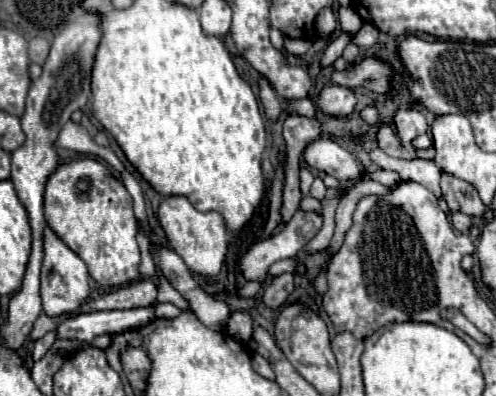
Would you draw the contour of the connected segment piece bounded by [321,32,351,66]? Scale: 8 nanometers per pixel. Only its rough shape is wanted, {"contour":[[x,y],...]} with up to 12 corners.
{"contour":[[341,32],[329,42],[321,66],[333,64],[343,54],[351,34]]}

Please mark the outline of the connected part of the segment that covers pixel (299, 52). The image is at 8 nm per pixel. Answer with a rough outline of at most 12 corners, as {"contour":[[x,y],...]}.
{"contour":[[285,38],[285,52],[303,56],[309,48],[309,40]]}

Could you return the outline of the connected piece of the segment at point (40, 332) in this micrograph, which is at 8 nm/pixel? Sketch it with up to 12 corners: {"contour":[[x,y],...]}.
{"contour":[[41,314],[35,322],[29,340],[43,338],[69,314],[51,318]]}

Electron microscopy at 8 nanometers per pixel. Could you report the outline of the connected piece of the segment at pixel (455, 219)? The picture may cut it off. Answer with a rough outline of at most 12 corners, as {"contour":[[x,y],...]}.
{"contour":[[461,212],[451,214],[451,222],[459,232],[467,234],[471,218]]}

